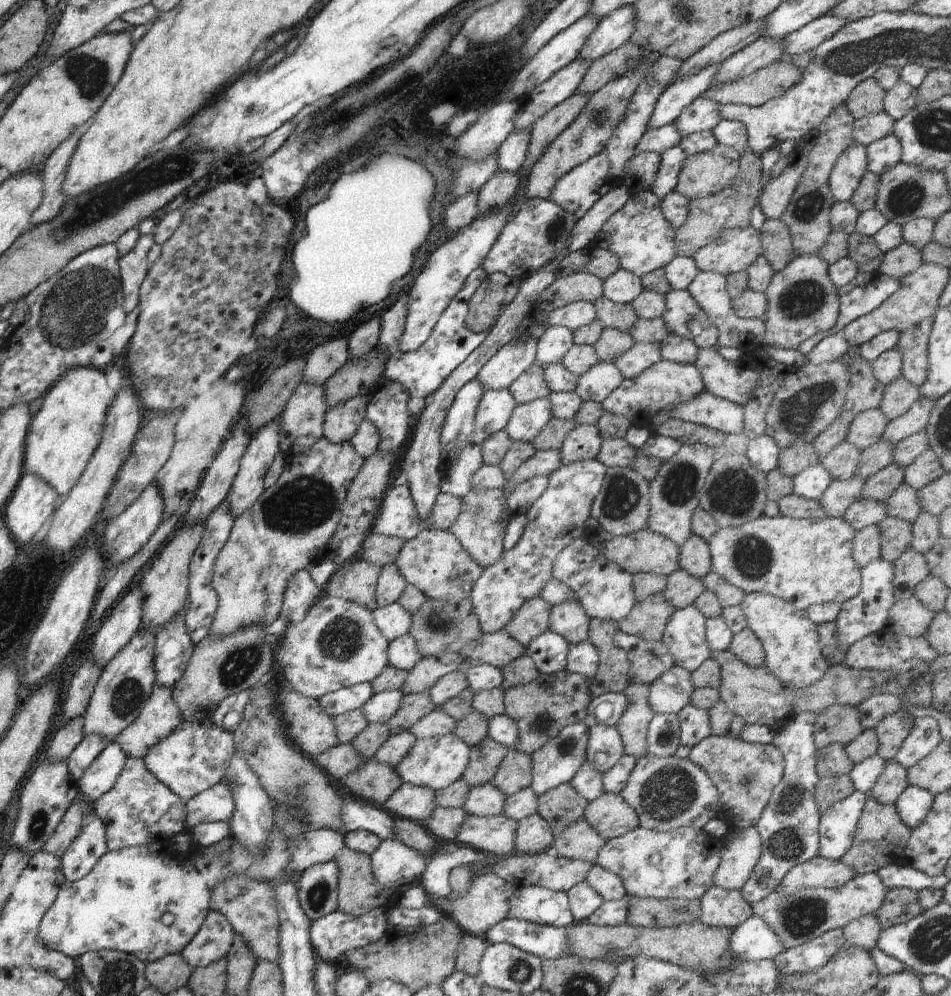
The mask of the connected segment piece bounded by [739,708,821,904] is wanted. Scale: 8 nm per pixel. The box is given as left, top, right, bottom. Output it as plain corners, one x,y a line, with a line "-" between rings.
801,708
790,724
780,728
771,742
784,757
782,780
772,789
770,802
757,822
761,836
761,855
745,885
739,890
750,904
761,901
768,893
780,889
780,881
793,867
819,854
819,815
815,788
821,779
816,770
817,746
813,725
817,714

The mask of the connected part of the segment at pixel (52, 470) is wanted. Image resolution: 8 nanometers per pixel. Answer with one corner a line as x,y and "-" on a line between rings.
96,367
68,368
44,394
40,406
31,418
25,440
24,472
30,471
37,477
43,478
59,495
70,492
99,445
107,410
113,403
114,397
114,390
106,383
105,370

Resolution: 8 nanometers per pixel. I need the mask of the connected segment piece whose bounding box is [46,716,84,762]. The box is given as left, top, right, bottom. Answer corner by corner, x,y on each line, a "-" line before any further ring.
80,716
80,718
72,720
72,722
66,722
52,736
50,746
46,752
46,760
62,760
62,762
67,762
74,748
82,741
82,724
84,724
82,718
83,716

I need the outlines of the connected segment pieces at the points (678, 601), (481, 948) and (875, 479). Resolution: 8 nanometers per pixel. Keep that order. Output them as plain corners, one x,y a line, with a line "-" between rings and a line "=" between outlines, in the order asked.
679,569
667,577
667,584
661,593
675,609
682,609
693,603
707,589
702,579
691,576
686,570
=
464,932
456,949
455,970
479,977
480,960
482,960
482,955
491,944
482,935
=
892,462
889,466
870,476
862,488
862,499
888,502
890,496
904,483
904,471
902,466
897,466
896,462

